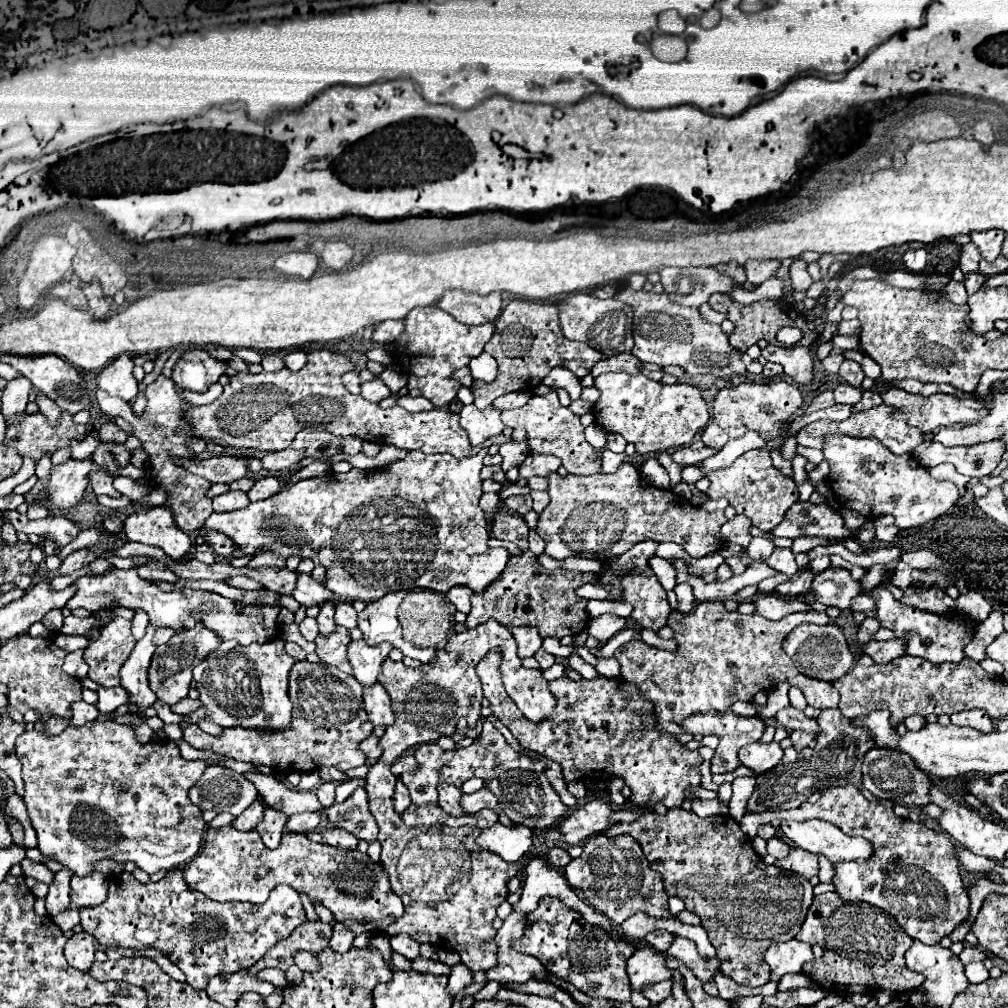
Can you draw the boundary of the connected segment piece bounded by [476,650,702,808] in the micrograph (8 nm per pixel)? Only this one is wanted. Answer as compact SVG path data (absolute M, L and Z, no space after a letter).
M492 650L476 666L492 714L508 726L524 750L558 762L566 784L572 780L606 782L622 778L632 790L632 802L662 802L666 808L680 808L686 800L688 786L700 786L700 752L688 750L674 734L660 730L652 700L644 698L644 694L640 694L630 682L624 682L624 678L558 678L549 682L549 689L557 700L556 710L544 718L544 722L534 724L520 714L518 706L504 692L498 658L500 652Z

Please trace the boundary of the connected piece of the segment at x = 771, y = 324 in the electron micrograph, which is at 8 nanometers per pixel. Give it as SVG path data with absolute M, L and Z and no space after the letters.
M712 294L710 300L708 300L708 304L716 312L722 312L734 324L734 332L730 334L730 344L736 346L736 350L740 350L740 352L746 352L752 344L756 344L762 338L768 340L770 344L776 344L776 332L780 328L784 328L784 326L796 326L796 328L800 328L802 334L804 334L802 340L800 340L800 344L804 344L804 346L814 344L816 338L818 338L818 332L808 330L808 324L804 320L804 316L796 310L796 306L788 304L784 300L760 300L760 302L754 302L750 306L744 306L744 304L736 302L736 300L732 300L726 294Z

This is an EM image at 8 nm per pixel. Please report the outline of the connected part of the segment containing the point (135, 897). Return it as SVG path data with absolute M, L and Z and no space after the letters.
M170 870L160 882L140 884L122 872L110 882L108 898L100 906L80 910L80 926L104 948L156 948L186 974L192 988L204 990L216 974L238 972L254 966L266 950L292 934L306 920L300 896L290 886L272 890L268 902L214 902L184 884L182 870Z

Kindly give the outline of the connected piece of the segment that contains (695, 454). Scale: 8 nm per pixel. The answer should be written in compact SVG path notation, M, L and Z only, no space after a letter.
M707 446L700 448L700 450L680 448L680 450L672 452L672 458L674 458L674 462L678 462L678 464L682 464L682 466L690 466L690 464L694 464L694 462L698 462L698 460L704 460L710 458L710 456L714 456L716 452L718 452L716 448L710 448Z

